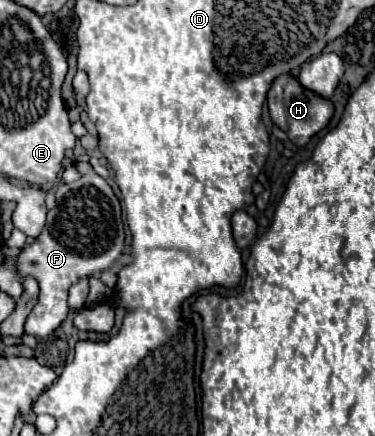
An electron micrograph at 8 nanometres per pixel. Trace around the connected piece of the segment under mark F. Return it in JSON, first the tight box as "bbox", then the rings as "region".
{"bbox":[18,162,124,338],"region":[[[76,162],[82,178],[62,184],[56,190],[56,206],[48,210],[42,234],[30,248],[18,254],[18,274],[32,276],[40,284],[38,304],[26,320],[26,334],[36,338],[50,336],[68,316],[68,290],[82,276],[100,274],[114,264],[124,248],[124,224],[120,218],[120,202],[108,182],[98,176],[88,162]]]}

